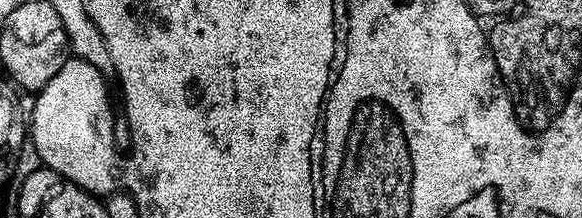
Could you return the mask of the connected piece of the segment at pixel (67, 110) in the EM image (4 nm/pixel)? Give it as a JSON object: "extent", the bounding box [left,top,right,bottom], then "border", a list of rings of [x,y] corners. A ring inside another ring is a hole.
{"extent":[29,56,117,196],"border":[[[69,56],[61,69],[34,97],[35,104],[29,114],[29,142],[33,144],[40,162],[46,169],[53,170],[77,184],[87,193],[104,196],[117,186],[117,148],[115,146],[115,124],[109,102],[104,71],[88,61]]]}

